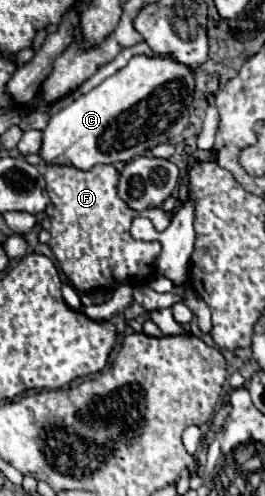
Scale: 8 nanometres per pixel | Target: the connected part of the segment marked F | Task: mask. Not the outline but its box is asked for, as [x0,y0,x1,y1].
[43,164,171,292]

